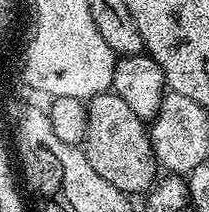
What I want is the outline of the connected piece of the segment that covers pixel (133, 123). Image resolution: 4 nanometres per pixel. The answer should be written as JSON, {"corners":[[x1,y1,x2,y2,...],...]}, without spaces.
{"corners":[[111,91,99,93,87,102,88,106,88,126,86,135,82,142,82,148,90,167,111,186,116,187,118,191,127,195,143,194,152,188,158,177,158,166,156,156,152,150,152,139,145,122,139,117,135,117,124,104,121,103,117,93]]}

